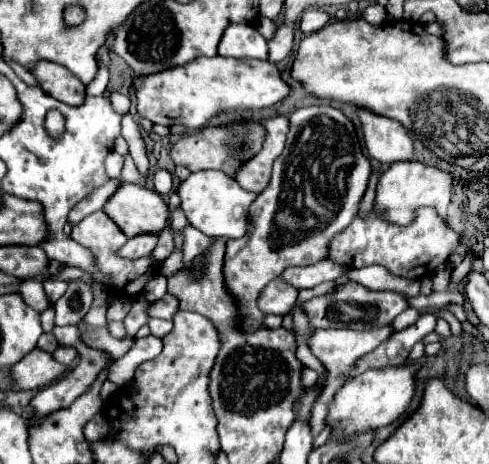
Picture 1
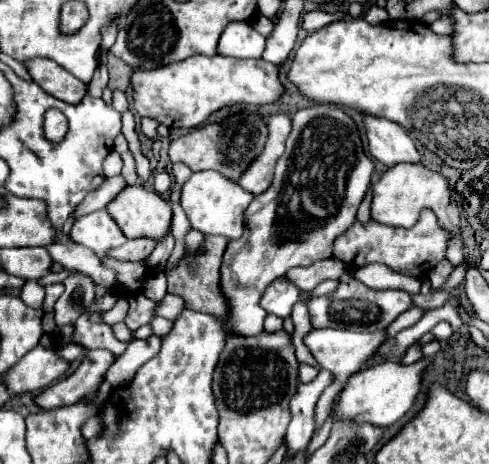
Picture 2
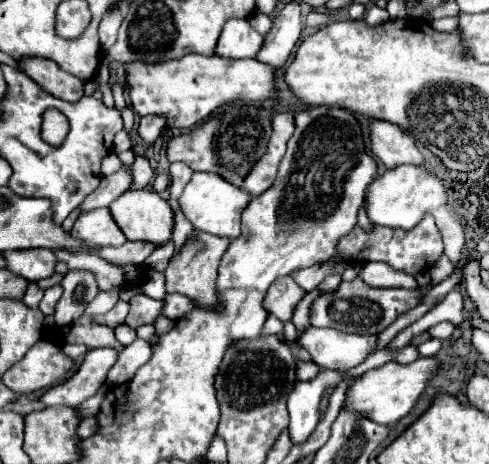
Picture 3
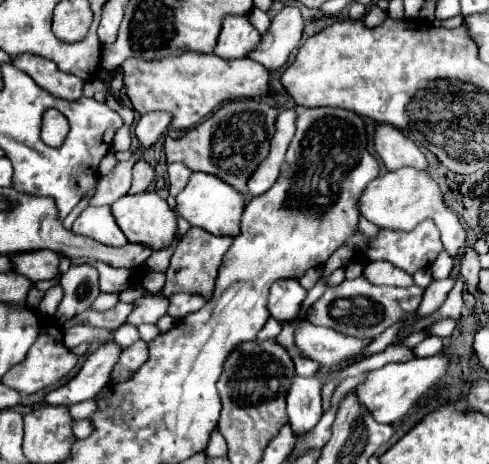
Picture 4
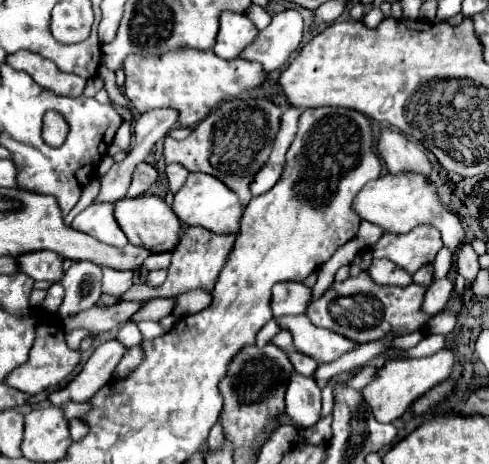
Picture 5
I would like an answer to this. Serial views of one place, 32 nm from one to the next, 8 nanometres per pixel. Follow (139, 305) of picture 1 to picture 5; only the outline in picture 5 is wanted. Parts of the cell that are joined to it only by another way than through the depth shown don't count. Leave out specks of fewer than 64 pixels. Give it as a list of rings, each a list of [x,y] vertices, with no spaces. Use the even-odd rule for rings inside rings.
[[[150,298],[142,304],[142,308],[130,320],[136,324],[144,322],[144,320],[158,322],[160,318],[164,318],[172,312],[172,306],[174,306],[174,298]]]

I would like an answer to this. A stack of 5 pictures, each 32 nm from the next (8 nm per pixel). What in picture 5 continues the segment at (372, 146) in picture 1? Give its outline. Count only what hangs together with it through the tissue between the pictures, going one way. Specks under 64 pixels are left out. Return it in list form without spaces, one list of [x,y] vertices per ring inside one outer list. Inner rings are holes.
[[[382,128],[378,136],[378,152],[382,160],[386,162],[388,172],[400,172],[400,170],[414,170],[420,174],[430,172],[430,162],[422,150],[410,142],[402,132]]]

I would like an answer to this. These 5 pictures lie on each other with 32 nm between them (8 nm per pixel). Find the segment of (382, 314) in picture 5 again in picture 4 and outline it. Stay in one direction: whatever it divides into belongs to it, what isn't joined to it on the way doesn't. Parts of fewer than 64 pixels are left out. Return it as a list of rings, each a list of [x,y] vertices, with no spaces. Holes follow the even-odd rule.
[[[362,276],[354,280],[344,280],[342,284],[328,288],[324,298],[314,304],[308,314],[308,320],[316,326],[330,326],[338,332],[358,336],[358,338],[376,338],[388,326],[398,320],[414,322],[412,312],[418,308],[424,290],[420,286],[396,288],[396,286],[372,286]]]

